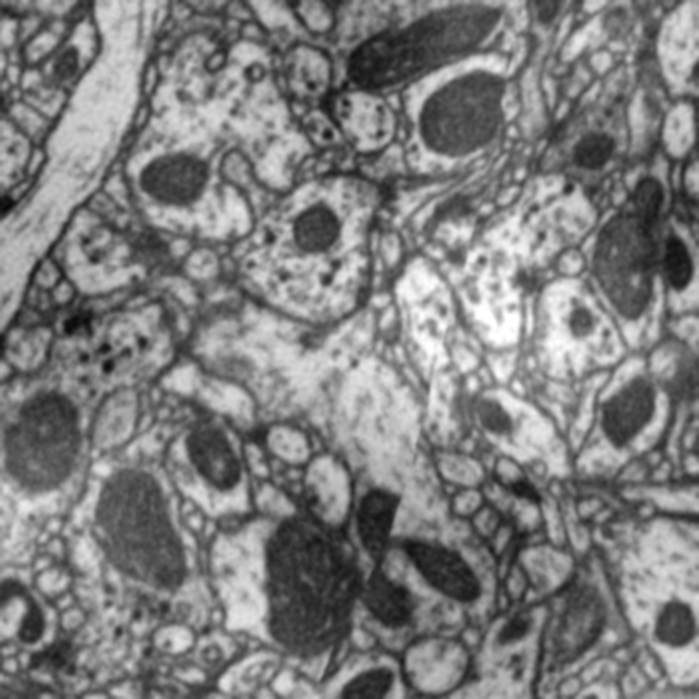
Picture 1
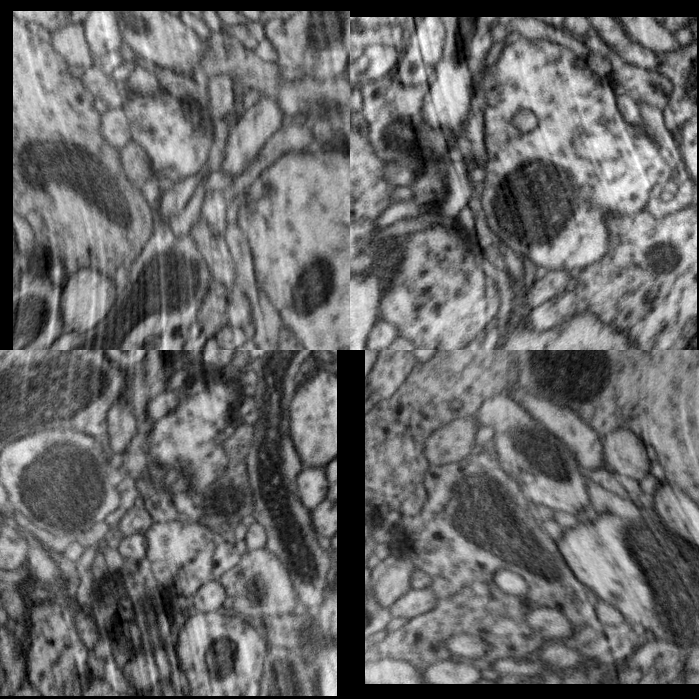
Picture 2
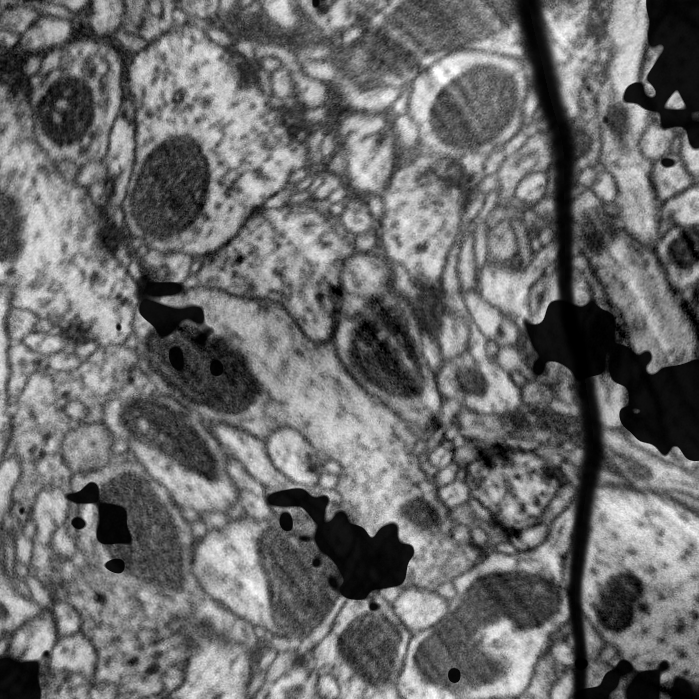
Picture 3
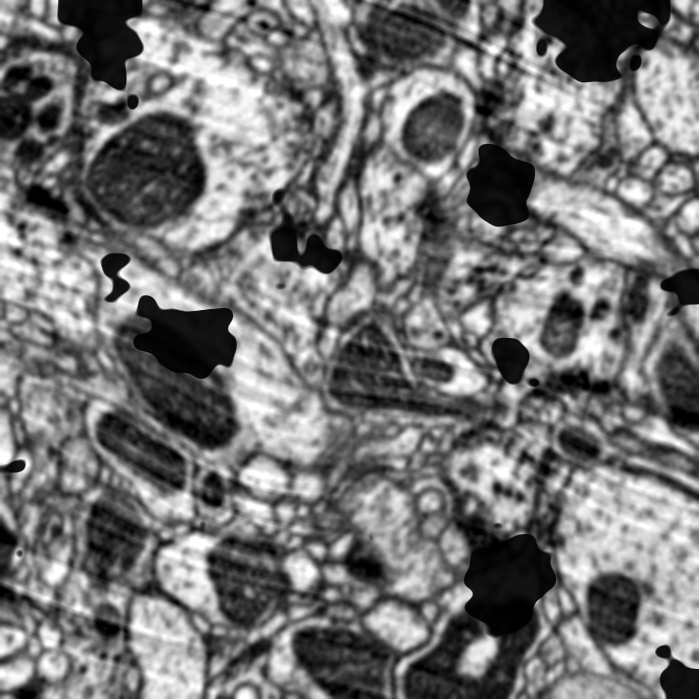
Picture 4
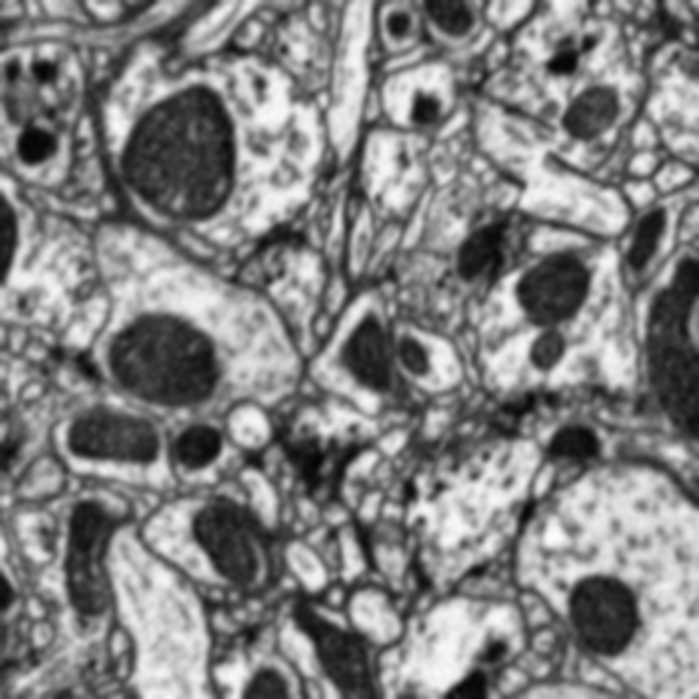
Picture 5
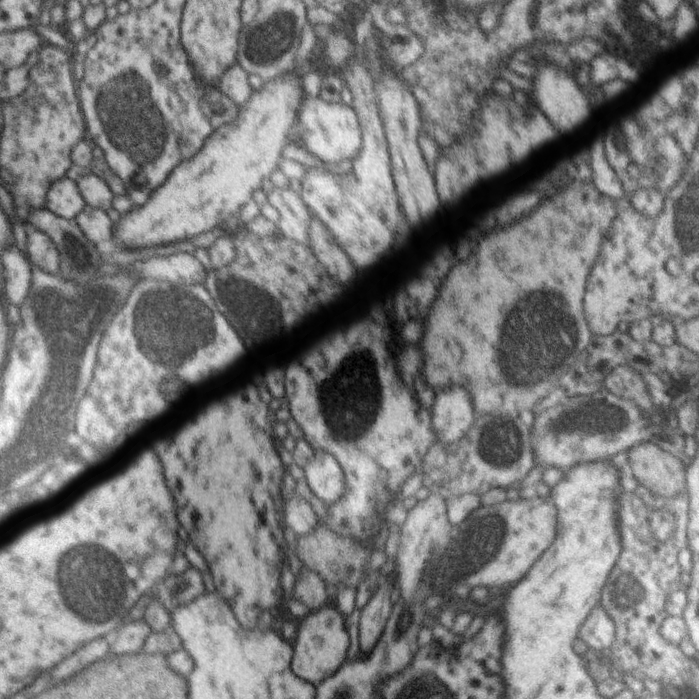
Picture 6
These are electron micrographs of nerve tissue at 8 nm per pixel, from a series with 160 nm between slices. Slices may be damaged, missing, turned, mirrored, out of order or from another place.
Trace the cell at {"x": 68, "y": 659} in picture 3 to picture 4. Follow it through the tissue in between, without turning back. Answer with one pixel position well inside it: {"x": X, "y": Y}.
{"x": 52, "y": 666}

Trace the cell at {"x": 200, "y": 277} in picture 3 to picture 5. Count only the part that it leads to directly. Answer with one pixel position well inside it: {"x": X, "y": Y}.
{"x": 296, "y": 281}

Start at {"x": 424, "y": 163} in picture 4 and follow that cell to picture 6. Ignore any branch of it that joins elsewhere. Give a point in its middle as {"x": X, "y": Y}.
{"x": 324, "y": 131}

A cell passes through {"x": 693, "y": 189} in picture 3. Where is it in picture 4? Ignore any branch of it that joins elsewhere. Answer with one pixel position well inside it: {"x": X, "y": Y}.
{"x": 695, "y": 215}

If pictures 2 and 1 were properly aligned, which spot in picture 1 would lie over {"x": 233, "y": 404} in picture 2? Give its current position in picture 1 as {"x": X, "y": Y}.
{"x": 604, "y": 51}

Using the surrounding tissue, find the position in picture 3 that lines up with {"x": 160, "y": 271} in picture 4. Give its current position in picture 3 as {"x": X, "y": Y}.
{"x": 176, "y": 275}

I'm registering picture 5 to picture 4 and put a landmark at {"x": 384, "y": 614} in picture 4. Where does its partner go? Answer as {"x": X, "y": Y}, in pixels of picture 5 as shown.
{"x": 373, "y": 605}

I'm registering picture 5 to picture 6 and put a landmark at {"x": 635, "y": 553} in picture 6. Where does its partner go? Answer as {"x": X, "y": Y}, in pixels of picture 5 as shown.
{"x": 62, "y": 565}

